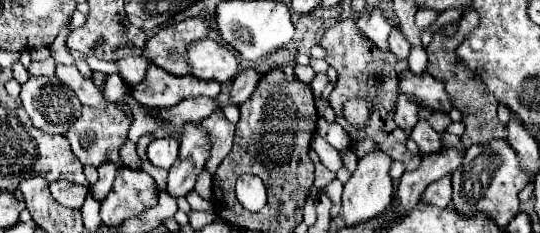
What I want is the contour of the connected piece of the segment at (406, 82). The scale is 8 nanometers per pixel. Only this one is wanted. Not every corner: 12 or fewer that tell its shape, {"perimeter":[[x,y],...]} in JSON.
{"perimeter":[[399,73],[399,91],[423,107],[453,109],[445,83],[429,73]]}

